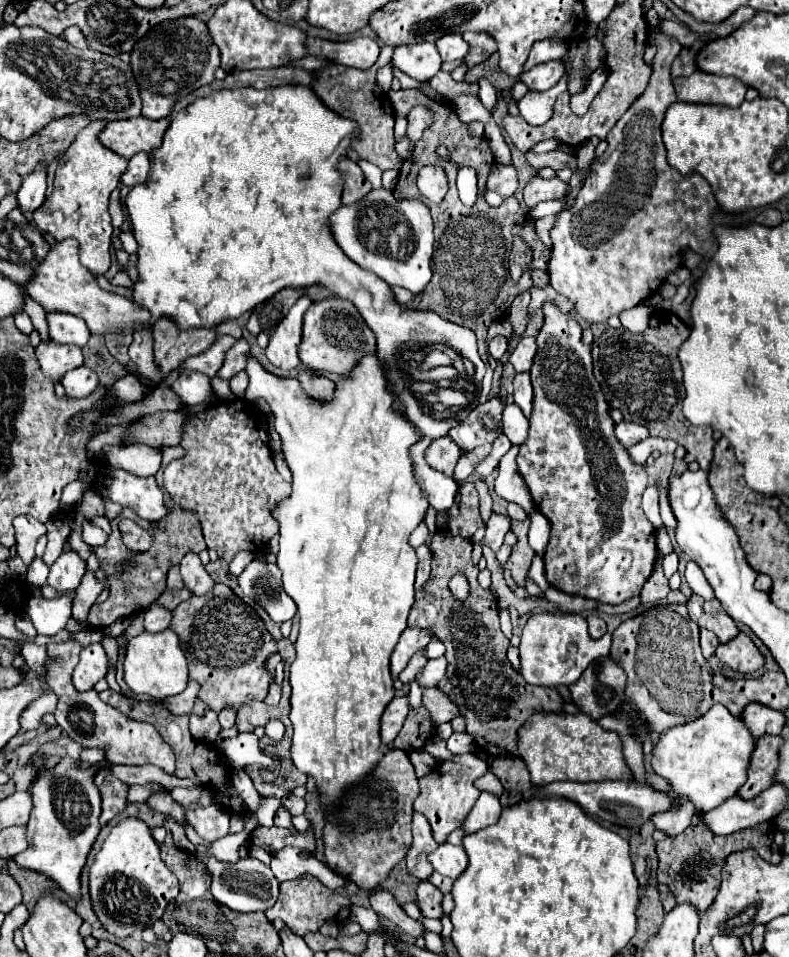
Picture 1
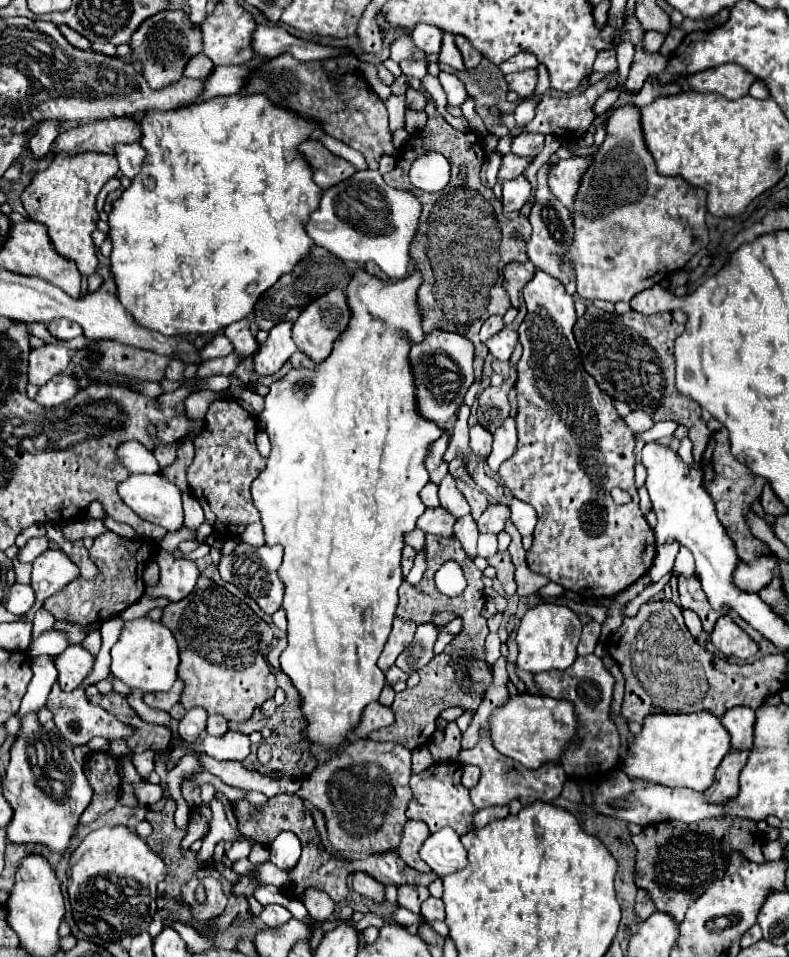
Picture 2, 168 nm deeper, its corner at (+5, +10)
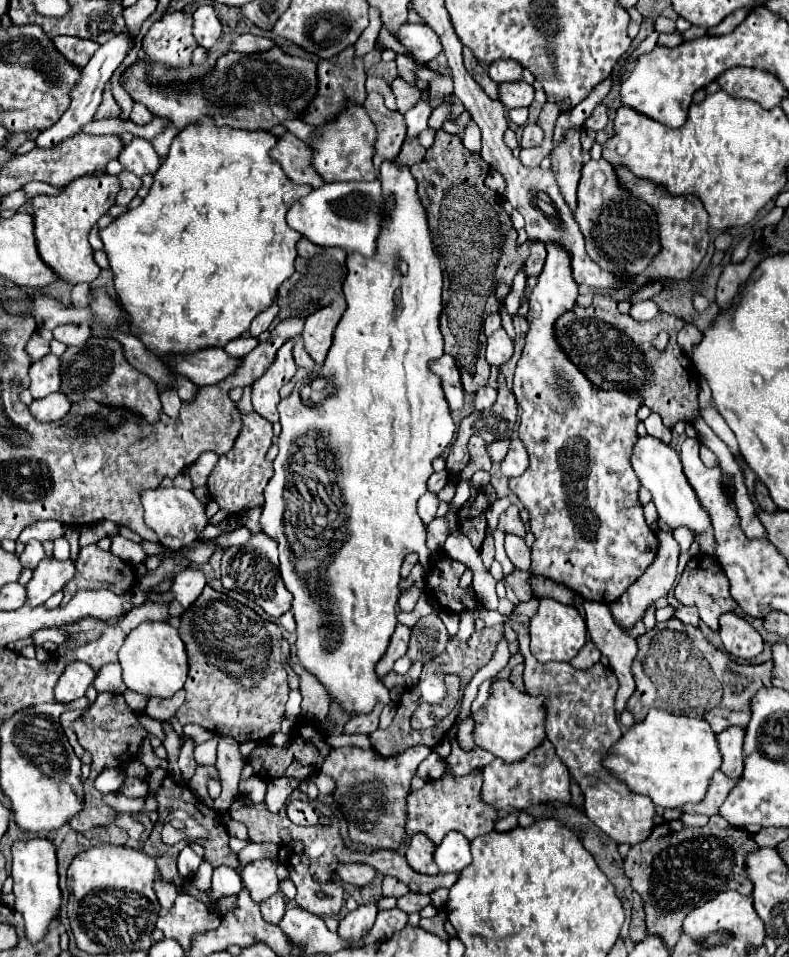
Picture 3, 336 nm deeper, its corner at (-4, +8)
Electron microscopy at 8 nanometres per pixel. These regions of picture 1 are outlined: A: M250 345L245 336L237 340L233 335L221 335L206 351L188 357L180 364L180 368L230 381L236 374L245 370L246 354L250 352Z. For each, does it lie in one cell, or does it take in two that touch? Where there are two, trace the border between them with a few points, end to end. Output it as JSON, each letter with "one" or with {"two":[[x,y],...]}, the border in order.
{"A":{"two":[[237,341],[226,351],[216,376]]}}

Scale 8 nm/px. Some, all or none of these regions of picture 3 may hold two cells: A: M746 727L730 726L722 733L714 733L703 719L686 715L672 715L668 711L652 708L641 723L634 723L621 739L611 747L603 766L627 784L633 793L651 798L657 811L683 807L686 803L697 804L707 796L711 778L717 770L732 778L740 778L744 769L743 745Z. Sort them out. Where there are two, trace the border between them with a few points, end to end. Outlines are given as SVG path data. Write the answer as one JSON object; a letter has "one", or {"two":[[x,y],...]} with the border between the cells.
{"A":{"two":[[717,734],[716,741],[721,753],[720,769]]}}

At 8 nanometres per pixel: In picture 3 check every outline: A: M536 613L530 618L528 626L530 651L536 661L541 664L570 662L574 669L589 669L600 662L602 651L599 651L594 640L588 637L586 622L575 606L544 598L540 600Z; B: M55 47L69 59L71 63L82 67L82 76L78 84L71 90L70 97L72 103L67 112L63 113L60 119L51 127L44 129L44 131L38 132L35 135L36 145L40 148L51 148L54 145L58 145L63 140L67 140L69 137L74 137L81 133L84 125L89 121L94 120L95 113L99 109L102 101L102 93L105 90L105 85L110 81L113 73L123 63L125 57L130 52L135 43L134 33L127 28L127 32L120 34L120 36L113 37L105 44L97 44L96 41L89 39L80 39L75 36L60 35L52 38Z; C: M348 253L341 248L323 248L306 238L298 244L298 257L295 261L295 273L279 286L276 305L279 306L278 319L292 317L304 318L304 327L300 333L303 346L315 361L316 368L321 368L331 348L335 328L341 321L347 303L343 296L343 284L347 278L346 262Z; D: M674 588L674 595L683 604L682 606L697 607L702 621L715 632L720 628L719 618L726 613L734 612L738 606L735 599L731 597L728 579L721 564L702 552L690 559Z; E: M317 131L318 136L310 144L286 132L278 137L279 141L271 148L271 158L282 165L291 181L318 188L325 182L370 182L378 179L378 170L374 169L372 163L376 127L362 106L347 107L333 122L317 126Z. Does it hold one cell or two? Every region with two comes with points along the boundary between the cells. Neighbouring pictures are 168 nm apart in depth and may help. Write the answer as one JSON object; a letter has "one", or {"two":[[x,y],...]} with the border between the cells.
{"A":{"two":[[587,636],[582,647],[570,661]]},"B":{"two":[[100,44],[92,52],[84,67]]},"C":{"two":[[342,295],[338,295],[331,302],[304,318]]},"D":"one","E":{"two":[[310,144],[313,150],[314,169],[325,181]]}}

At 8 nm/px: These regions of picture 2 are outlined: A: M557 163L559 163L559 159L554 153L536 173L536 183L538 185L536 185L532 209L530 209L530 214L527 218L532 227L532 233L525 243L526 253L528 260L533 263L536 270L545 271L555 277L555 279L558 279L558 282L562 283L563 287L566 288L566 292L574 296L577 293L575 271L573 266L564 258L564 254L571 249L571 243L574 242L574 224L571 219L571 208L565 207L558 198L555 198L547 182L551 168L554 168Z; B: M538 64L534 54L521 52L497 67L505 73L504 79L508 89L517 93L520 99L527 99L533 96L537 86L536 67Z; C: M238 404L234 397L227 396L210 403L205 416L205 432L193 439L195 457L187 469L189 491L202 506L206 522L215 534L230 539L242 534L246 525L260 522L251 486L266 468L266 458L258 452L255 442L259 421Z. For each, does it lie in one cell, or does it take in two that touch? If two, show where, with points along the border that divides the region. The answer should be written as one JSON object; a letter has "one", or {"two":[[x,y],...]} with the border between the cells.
{"A":"one","B":{"two":[[535,68],[525,68],[505,74]]},"C":"one"}

